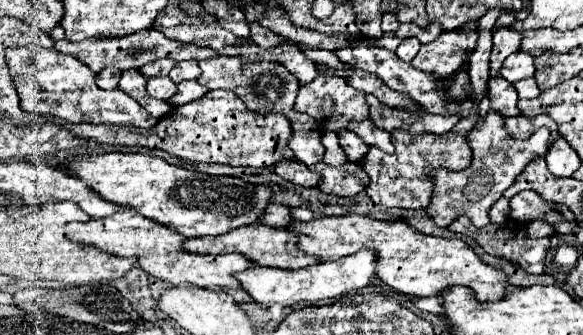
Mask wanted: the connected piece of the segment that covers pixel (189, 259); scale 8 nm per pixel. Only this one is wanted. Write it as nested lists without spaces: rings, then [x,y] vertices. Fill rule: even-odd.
[[[122,208],[120,212],[96,220],[92,218],[88,224],[74,224],[68,228],[70,238],[76,244],[92,244],[116,256],[136,256],[142,270],[148,274],[166,280],[170,284],[196,284],[202,288],[218,288],[218,290],[238,290],[242,284],[234,278],[234,274],[244,272],[244,268],[252,268],[250,260],[240,254],[190,254],[182,252],[182,244],[186,238],[174,232],[174,228],[166,228],[166,224],[158,224],[148,220],[134,208]]]

